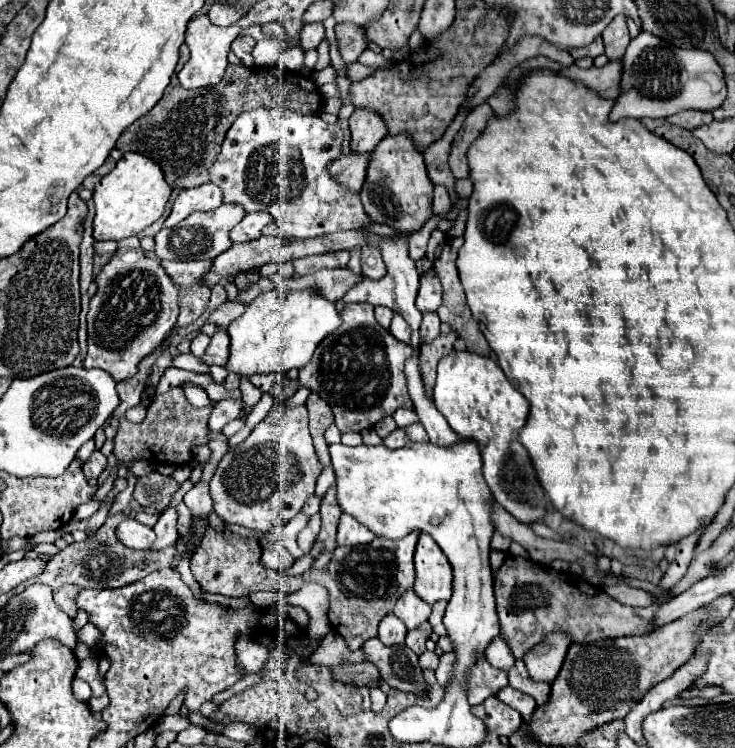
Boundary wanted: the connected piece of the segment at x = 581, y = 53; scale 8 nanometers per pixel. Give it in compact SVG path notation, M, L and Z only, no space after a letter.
M598 37L598 39L594 39L594 43L590 43L590 45L586 45L586 47L580 47L580 49L572 49L570 51L570 55L574 57L574 59L582 59L582 57L598 57L598 55L602 55L604 53L604 43L602 43L602 37Z

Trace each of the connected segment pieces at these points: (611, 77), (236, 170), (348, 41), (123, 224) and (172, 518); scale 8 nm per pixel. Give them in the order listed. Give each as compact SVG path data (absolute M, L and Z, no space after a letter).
M608 61L604 67L590 67L590 69L580 69L576 65L562 69L562 75L586 85L590 91L604 99L614 99L614 95L620 93L620 67L622 61Z
M258 107L254 111L244 111L232 123L208 175L210 181L224 191L224 203L238 203L246 209L246 213L268 211L278 221L280 229L292 237L308 239L330 235L334 231L358 231L372 225L374 221L370 215L366 215L360 195L338 183L328 171L328 165L342 155L342 141L342 129L338 125L324 123L318 115L306 115L294 109Z
M338 23L336 25L336 37L340 45L340 55L346 63L358 61L362 51L368 47L368 39L362 27L354 27L352 23Z
M128 151L116 163L116 167L102 177L94 187L94 205L96 205L96 219L94 219L94 239L108 241L108 239L124 239L138 235L156 219L162 217L164 207L172 195L172 187L166 183L166 175L154 163L154 159L146 159L136 151Z
M168 507L163 511L158 519L158 523L154 525L154 533L156 533L156 541L152 545L154 551L168 547L170 543L174 543L178 539L178 531L176 531L176 523L178 523L178 515L173 507Z

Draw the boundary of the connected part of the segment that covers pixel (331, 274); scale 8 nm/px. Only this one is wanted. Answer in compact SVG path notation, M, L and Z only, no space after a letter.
M344 267L344 269L324 269L318 273L306 275L306 277L292 277L286 281L288 281L288 289L294 289L294 287L302 289L302 287L310 287L310 285L318 283L318 287L326 299L340 301L350 291L350 287L358 285L358 281L362 281L362 279L364 279L362 273L354 273L352 269Z

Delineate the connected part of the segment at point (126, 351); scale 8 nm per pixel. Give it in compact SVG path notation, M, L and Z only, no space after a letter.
M118 249L112 259L102 267L100 275L94 279L98 285L96 295L90 299L88 311L88 353L84 359L84 367L104 369L116 381L124 381L136 373L136 365L150 355L172 331L178 315L180 315L180 289L170 279L160 265L160 261L152 255L138 253L134 249Z

